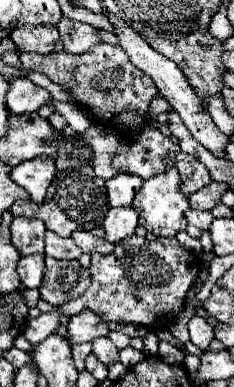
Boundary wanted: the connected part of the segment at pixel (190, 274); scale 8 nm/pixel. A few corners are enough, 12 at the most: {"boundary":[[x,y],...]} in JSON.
{"boundary":[[131,235],[93,253],[93,281],[29,319],[41,343],[61,315],[155,331],[183,311],[201,259],[175,237]]}

